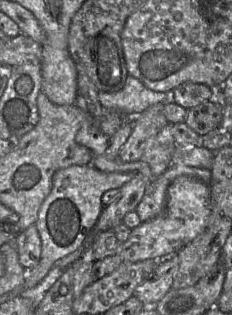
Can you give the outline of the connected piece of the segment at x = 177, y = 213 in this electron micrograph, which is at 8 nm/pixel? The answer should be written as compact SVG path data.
M186 176L174 179L167 190L164 211L154 219L141 222L131 229L128 239L120 246L117 256L123 262L139 262L176 253L196 239L206 228L210 215L210 187L203 181Z

